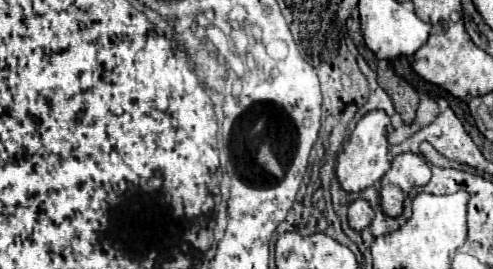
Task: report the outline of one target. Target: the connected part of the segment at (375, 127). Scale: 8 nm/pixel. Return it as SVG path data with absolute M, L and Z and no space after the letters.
M372 110L358 120L356 128L350 132L342 150L336 154L334 174L336 174L336 180L340 182L342 190L360 192L368 186L374 186L390 170L388 140L386 140L390 132L392 132L390 116L384 110Z

